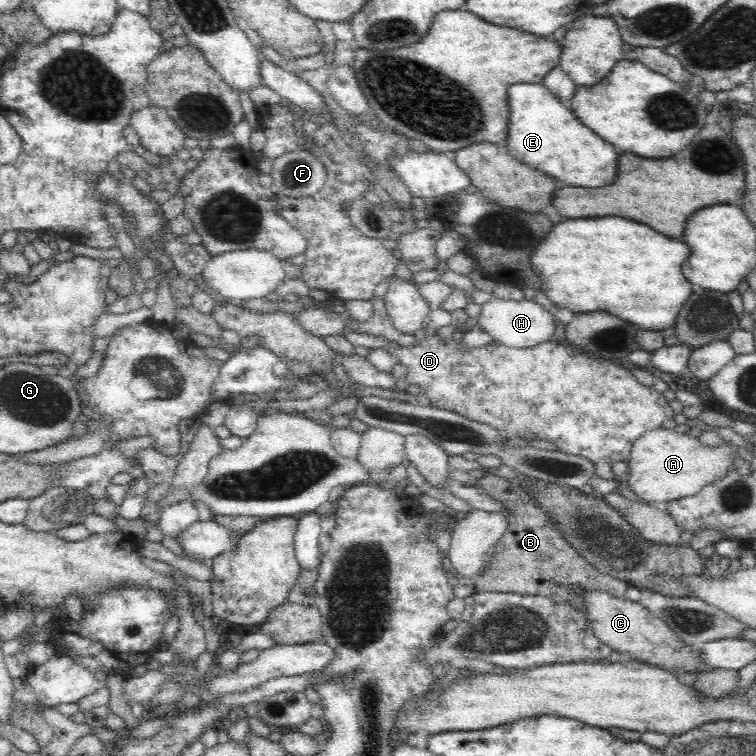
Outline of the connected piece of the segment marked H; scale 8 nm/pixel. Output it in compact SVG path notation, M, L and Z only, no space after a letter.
M493 298L482 305L482 314L478 323L495 343L502 343L510 348L527 349L537 344L552 341L557 320L541 304L534 299L504 300Z

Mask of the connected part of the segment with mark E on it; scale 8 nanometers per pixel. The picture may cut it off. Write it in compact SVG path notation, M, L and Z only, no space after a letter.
M518 82L508 88L508 130L504 147L528 167L560 180L563 185L598 188L616 178L616 150L582 124L568 103L554 96L543 82Z

